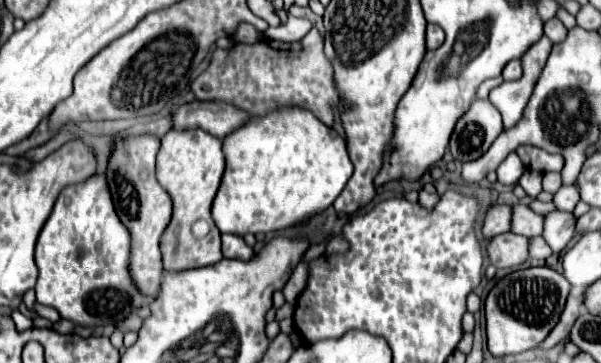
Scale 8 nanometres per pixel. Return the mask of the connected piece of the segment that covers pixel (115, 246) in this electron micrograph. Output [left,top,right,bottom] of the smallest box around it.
[35,176,146,326]

